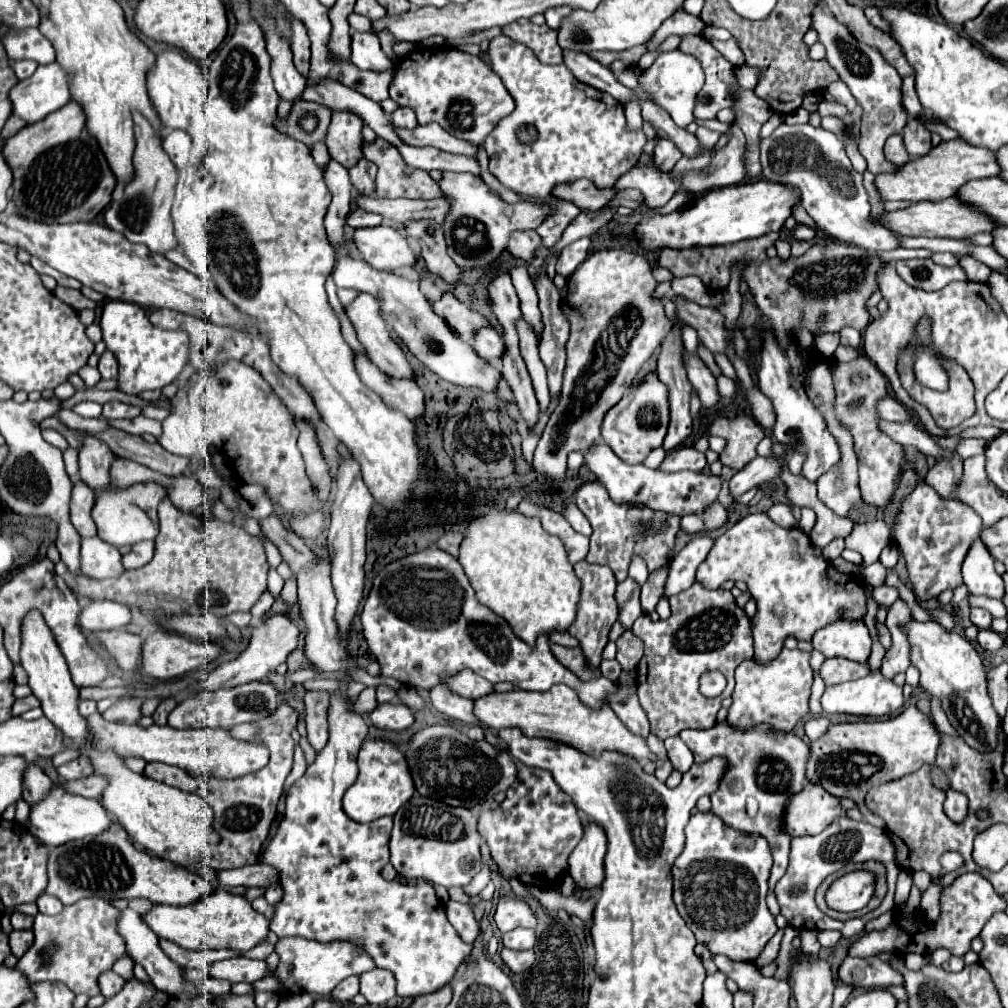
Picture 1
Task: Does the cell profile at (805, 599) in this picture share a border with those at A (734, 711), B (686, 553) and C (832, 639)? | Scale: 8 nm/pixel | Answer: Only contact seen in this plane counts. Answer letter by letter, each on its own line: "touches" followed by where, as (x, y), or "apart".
A: touches (767, 662)
B: touches (703, 560)
C: touches (833, 622)

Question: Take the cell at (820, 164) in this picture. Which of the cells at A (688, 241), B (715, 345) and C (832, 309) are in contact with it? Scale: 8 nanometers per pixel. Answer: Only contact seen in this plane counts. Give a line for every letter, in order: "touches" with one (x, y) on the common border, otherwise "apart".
A: touches (785, 183)
B: apart
C: touches (857, 246)

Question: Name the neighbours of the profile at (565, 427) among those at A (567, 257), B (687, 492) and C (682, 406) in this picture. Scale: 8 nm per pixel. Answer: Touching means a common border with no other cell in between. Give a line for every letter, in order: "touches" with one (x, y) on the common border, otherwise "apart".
A: touches (579, 265)
B: touches (591, 444)
C: touches (664, 338)

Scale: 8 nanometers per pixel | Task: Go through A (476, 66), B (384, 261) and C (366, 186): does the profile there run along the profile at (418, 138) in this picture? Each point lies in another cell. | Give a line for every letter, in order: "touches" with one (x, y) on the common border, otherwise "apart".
A: touches (449, 132)
B: apart
C: apart

